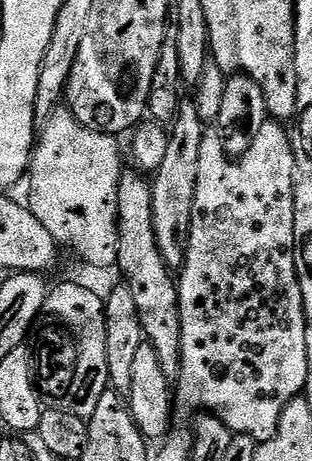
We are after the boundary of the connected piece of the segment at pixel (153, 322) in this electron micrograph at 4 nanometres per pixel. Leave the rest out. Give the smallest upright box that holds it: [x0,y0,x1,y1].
[117,170,182,382]

